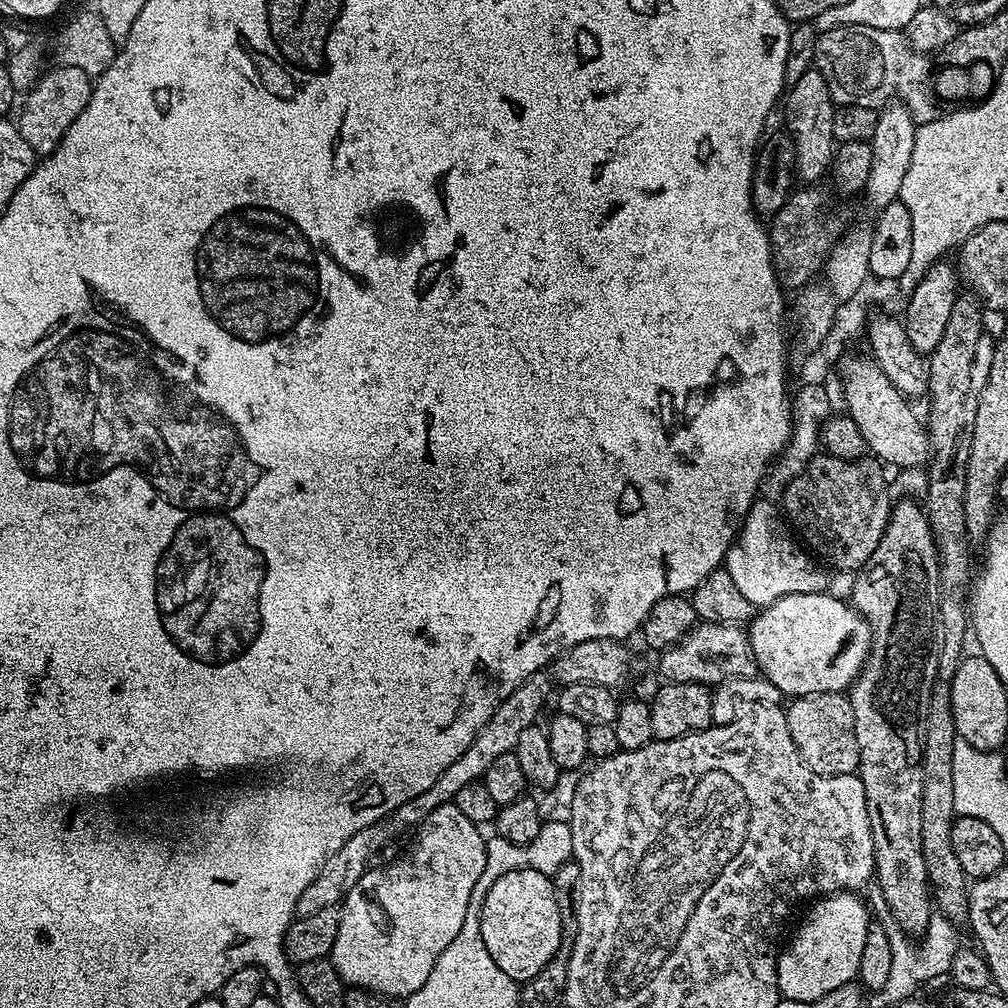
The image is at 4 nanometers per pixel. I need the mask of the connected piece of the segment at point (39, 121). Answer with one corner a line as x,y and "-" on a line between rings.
65,62
61,68
48,72
33,83
24,100
24,109
20,112
18,127
27,145
33,148
37,157
49,156
60,145
61,138
70,130
70,126
86,110
92,97
93,77
79,64

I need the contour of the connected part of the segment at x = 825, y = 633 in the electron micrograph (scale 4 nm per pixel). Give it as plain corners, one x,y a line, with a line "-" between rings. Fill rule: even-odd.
827,592
790,594
761,607
746,628
757,669
785,697
809,696
819,692
844,692
862,670
872,645
872,628
851,603
829,596

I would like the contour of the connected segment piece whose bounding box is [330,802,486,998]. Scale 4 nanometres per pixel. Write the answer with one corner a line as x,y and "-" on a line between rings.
456,803
443,804
415,829
416,841
397,860
381,868
369,867
358,878
353,890
341,901
338,933
330,953
332,965
347,985
369,988
385,998
407,998
424,985
426,978
430,978
430,970
434,970
434,962
438,962
438,954
462,930
474,882
478,882
478,874
486,866
486,840
483,835
480,837
480,832
477,824
458,810

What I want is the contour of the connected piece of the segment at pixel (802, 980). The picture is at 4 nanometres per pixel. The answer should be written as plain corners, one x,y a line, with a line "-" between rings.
834,892
817,899
812,906
788,949
783,949
776,961
780,995
786,1000
814,1002
830,994
830,990
838,990
838,986
853,983
860,974
862,946
870,923
869,905
855,892

